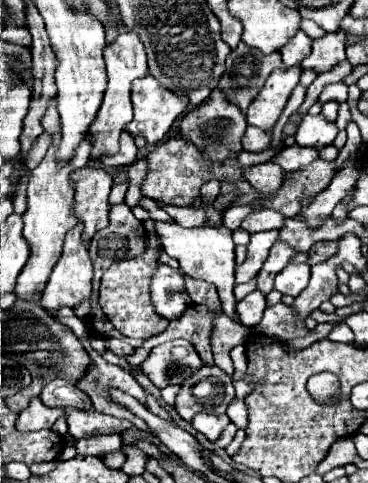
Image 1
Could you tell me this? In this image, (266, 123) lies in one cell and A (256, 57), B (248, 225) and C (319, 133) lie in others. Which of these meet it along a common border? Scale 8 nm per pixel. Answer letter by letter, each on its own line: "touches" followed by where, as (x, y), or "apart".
A: touches (263, 86)
B: apart
C: apart

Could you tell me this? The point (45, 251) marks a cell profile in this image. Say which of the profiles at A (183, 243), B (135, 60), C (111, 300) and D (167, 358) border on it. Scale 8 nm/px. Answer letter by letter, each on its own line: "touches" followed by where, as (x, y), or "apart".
A: apart
B: touches (92, 144)
C: apart
D: apart

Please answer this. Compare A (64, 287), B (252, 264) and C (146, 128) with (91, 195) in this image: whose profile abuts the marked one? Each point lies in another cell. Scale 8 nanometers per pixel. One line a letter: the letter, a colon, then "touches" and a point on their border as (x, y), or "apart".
A: touches (82, 232)
B: apart
C: apart

